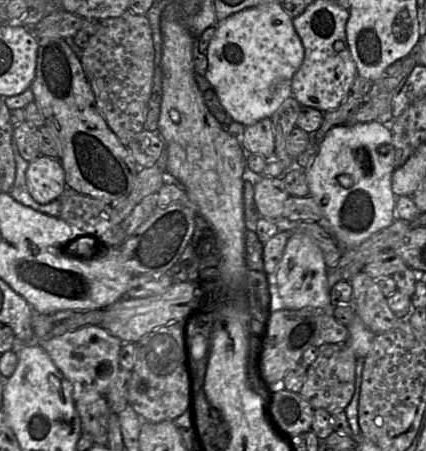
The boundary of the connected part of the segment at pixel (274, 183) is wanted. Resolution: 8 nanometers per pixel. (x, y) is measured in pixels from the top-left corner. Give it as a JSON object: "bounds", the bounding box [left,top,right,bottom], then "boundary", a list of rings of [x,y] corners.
{"bounds":[254,177,290,221],"boundary":[[[262,177],[255,185],[254,199],[260,217],[280,221],[284,204],[290,197],[281,177]]]}

